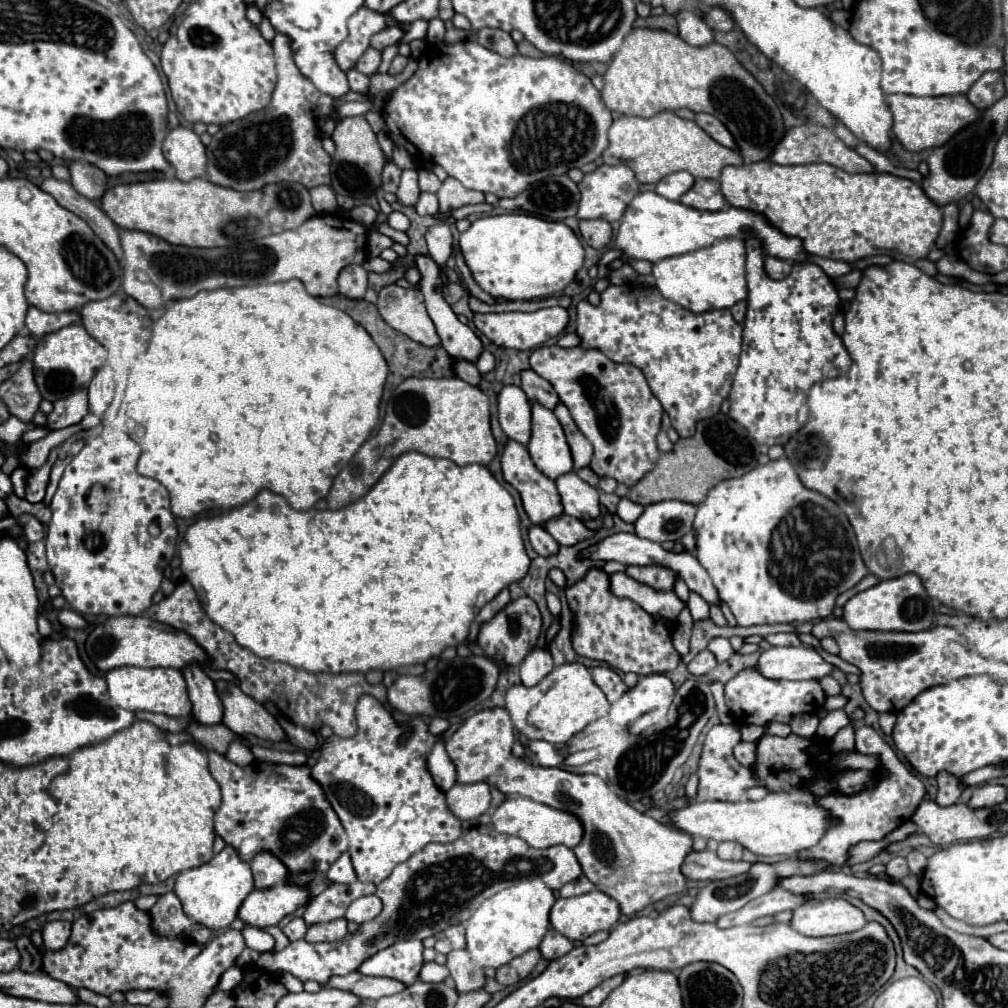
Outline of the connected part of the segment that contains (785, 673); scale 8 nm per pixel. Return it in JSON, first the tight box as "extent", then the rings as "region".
{"extent":[755,648,833,680],"region":[[[769,648],[761,652],[755,670],[773,680],[821,680],[833,666],[815,648]]]}

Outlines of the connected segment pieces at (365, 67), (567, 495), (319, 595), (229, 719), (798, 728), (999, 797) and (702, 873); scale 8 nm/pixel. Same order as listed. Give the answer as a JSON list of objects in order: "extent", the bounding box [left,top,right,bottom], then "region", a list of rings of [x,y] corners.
[{"extent":[357,48,381,76],"region":[[[367,48],[365,54],[357,62],[357,70],[367,74],[367,76],[371,76],[371,74],[377,72],[379,64],[381,64],[381,52],[377,48]]]},{"extent":[555,470,599,520],"region":[[[573,470],[561,474],[555,480],[557,492],[561,496],[563,512],[579,518],[579,520],[593,520],[599,516],[599,492],[597,488],[583,482]]]},{"extent":[179,452,529,672],"region":[[[419,452],[401,454],[393,466],[383,474],[383,478],[357,502],[341,508],[341,510],[293,510],[287,500],[269,490],[261,490],[251,502],[231,508],[215,518],[203,518],[193,522],[181,544],[179,544],[181,572],[191,582],[193,590],[197,590],[197,598],[203,610],[209,614],[217,626],[231,632],[235,640],[253,650],[257,656],[285,662],[293,668],[307,672],[369,672],[369,670],[395,670],[401,666],[423,664],[433,656],[439,656],[449,646],[459,646],[467,640],[469,628],[479,614],[479,610],[491,602],[505,586],[521,580],[529,570],[529,556],[525,552],[521,530],[519,530],[519,514],[511,494],[491,476],[491,472],[481,464],[457,466],[445,458],[429,458]]]},{"extent":[215,682,285,742],"region":[[[215,682],[217,694],[225,706],[223,724],[239,736],[257,736],[269,742],[285,742],[285,730],[281,730],[279,722],[259,704],[249,698],[239,686],[233,682]]]},{"extent":[791,714,819,738],"region":[[[803,714],[803,716],[793,718],[791,730],[801,738],[813,738],[817,732],[817,724],[819,724],[817,714]]]},{"extent":[969,784,1007,808],"region":[[[983,784],[979,786],[971,800],[969,800],[969,806],[971,808],[985,808],[985,806],[995,806],[995,804],[1001,804],[1005,802],[1007,798],[1007,786],[1001,786],[1001,784]]]},{"extent":[683,850,753,880],"region":[[[701,850],[701,852],[693,852],[685,858],[683,874],[689,880],[725,880],[725,878],[733,878],[737,874],[745,874],[745,870],[749,870],[749,866],[753,866],[753,864],[745,862],[745,860],[727,862],[727,860],[717,858],[715,852]]]}]

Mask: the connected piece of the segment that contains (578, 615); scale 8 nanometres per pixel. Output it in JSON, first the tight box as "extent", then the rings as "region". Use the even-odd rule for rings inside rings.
{"extent":[567,570,681,676],"region":[[[591,570],[575,586],[567,588],[569,608],[575,612],[573,648],[579,656],[601,660],[615,670],[635,672],[637,676],[663,674],[677,668],[681,656],[671,644],[671,632],[665,620],[647,614],[639,604],[627,598],[617,598],[609,592],[609,576],[601,570]]]}

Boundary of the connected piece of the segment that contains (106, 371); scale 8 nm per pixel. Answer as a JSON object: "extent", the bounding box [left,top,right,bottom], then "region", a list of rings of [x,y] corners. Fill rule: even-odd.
{"extent":[89,364,115,414],"region":[[[107,364],[101,370],[97,370],[97,374],[93,376],[93,380],[89,384],[89,410],[91,410],[91,414],[103,414],[113,400],[113,392],[115,392],[113,368]]]}

